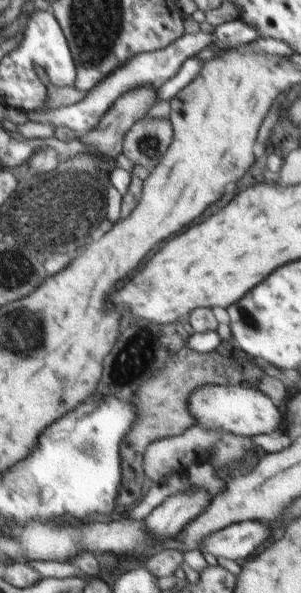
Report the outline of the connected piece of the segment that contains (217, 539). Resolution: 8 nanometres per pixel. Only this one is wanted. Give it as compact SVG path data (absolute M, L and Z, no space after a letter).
M240 522L206 537L198 549L202 554L209 552L216 559L221 556L228 560L242 560L252 556L268 538L270 538L268 522Z

